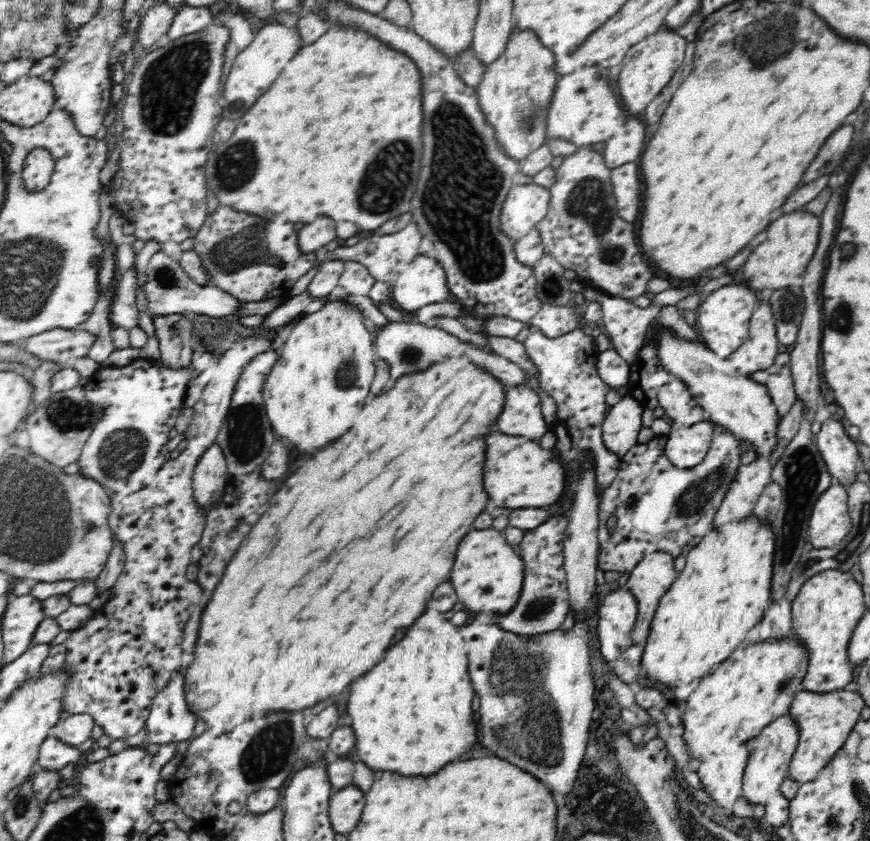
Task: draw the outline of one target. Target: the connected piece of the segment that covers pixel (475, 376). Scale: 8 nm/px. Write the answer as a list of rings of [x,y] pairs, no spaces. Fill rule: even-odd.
[[[450,357],[448,360],[443,363],[434,364],[434,368],[430,370],[426,369],[426,372],[418,372],[418,374],[410,374],[402,380],[396,382],[396,386],[382,394],[382,396],[376,396],[370,404],[364,406],[362,414],[358,416],[358,420],[354,422],[354,426],[350,428],[350,432],[346,436],[342,436],[340,440],[328,444],[324,450],[320,450],[318,454],[312,454],[310,460],[304,462],[302,468],[298,468],[286,482],[284,486],[274,494],[274,500],[270,500],[270,508],[264,512],[262,520],[258,520],[258,524],[254,524],[254,530],[250,532],[250,536],[246,536],[246,540],[242,540],[238,552],[234,554],[234,558],[230,560],[230,564],[226,566],[224,575],[221,576],[221,579],[216,584],[212,596],[208,603],[204,603],[204,610],[202,610],[202,616],[200,616],[200,628],[198,628],[198,638],[196,646],[194,646],[193,660],[188,666],[184,669],[184,699],[189,707],[190,712],[196,715],[198,721],[207,724],[208,726],[222,726],[222,722],[230,722],[232,718],[242,718],[242,720],[248,720],[248,718],[256,718],[256,716],[268,715],[270,713],[282,713],[282,712],[296,712],[296,710],[306,710],[306,708],[312,708],[316,706],[322,700],[334,696],[334,694],[340,694],[350,680],[356,680],[358,676],[366,674],[372,666],[376,666],[382,656],[386,654],[386,650],[392,646],[392,642],[398,642],[404,634],[406,634],[406,628],[414,622],[414,618],[418,618],[424,610],[426,610],[426,602],[430,600],[432,592],[436,590],[438,584],[446,582],[448,576],[450,576],[450,570],[452,570],[452,564],[454,564],[454,552],[458,550],[458,544],[462,540],[462,536],[472,528],[472,520],[486,508],[484,504],[488,502],[488,494],[484,492],[482,488],[482,466],[484,466],[484,450],[486,450],[486,444],[484,444],[484,434],[492,430],[492,424],[496,420],[496,416],[502,412],[502,404],[506,400],[506,395],[504,395],[504,385],[496,379],[492,379],[490,373],[478,369],[474,366],[474,363],[468,359],[468,357]]]

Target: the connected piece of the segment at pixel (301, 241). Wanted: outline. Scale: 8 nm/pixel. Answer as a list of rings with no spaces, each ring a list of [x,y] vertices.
[[[328,216],[314,220],[297,232],[298,247],[302,253],[316,253],[336,239],[334,220]]]

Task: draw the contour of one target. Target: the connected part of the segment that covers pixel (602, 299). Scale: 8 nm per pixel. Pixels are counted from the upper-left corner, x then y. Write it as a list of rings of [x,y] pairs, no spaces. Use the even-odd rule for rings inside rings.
[[[696,281],[692,285],[672,286],[658,294],[651,296],[651,302],[644,307],[636,307],[632,301],[620,298],[619,296],[611,296],[605,292],[601,292],[596,288],[582,288],[581,294],[585,304],[588,306],[590,303],[600,303],[600,308],[603,314],[603,323],[605,327],[605,334],[609,338],[610,345],[629,365],[638,356],[640,349],[644,346],[644,332],[651,322],[660,317],[661,308],[665,306],[677,306],[678,302],[686,298],[688,294],[692,294],[696,290],[700,282]]]

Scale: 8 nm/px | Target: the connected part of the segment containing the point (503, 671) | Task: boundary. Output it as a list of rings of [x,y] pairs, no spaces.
[[[586,619],[567,631],[562,629],[547,632],[537,637],[521,637],[503,631],[498,625],[460,626],[463,639],[468,642],[470,678],[472,688],[480,696],[478,710],[478,742],[492,754],[524,768],[546,782],[550,790],[570,794],[576,786],[594,708],[594,685],[590,674],[590,646]]]

